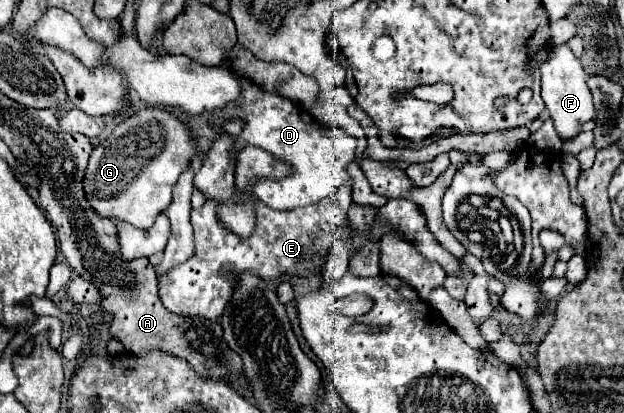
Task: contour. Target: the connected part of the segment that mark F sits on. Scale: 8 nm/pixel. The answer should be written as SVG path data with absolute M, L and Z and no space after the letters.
M567 44L555 46L549 52L549 58L539 66L539 70L541 70L541 98L545 102L545 108L555 124L557 134L563 140L569 140L579 134L579 126L583 122L593 118L593 100L591 100L591 92L585 84L587 74Z

